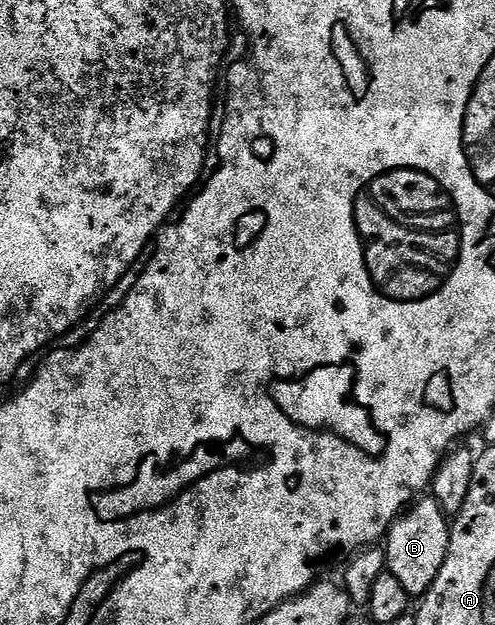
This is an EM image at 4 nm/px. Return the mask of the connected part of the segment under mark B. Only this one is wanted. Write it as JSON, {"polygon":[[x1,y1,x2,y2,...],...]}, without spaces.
{"polygon":[[429,495,422,496,416,504,406,508,389,526,383,545,387,571,403,583,403,591,407,591,410,598,424,597,431,583,435,583,435,575,439,575,439,567,443,567,443,559,447,559,450,528,450,518]]}

